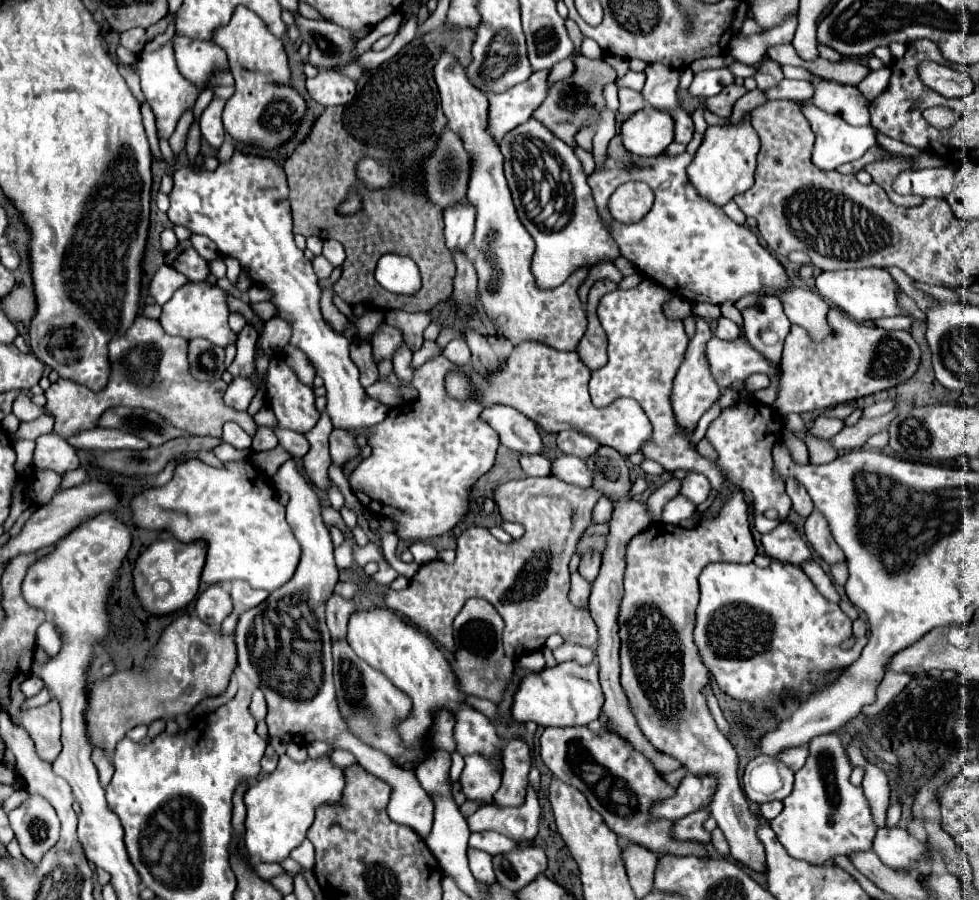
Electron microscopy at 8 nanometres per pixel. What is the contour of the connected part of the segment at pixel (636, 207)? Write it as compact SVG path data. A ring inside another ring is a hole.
M627 182L617 188L611 212L619 222L637 222L653 206L653 190L645 182Z

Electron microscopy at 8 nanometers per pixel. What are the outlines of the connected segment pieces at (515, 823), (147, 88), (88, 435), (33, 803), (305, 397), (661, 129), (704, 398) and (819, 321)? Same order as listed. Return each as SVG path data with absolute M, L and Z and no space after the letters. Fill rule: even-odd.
M529 786L523 806L499 808L495 804L485 804L467 818L467 824L471 832L495 830L513 840L529 840L537 836L539 818L541 806L537 802L537 794Z
M171 42L161 46L161 50L155 50L151 54L141 54L133 66L137 68L137 74L141 78L141 90L145 94L145 100L151 106L153 114L155 114L157 134L163 136L163 138L169 138L175 130L175 124L177 124L181 112L185 108L193 108L201 90L197 90L189 80L185 80L179 74L177 66L175 66L175 56L173 56Z
M91 428L81 430L77 436L67 440L71 446L81 450L117 450L117 448L129 448L129 450L145 450L149 448L149 442L123 430L107 430L107 428Z
M31 796L19 808L11 810L9 822L23 856L35 864L59 840L59 818L53 806L41 796Z
M271 358L269 370L267 370L267 404L275 412L277 426L305 434L309 432L317 420L319 420L319 410L315 408L315 394L311 386L305 386L303 382L297 380L295 372L285 364L281 358Z
M645 106L621 124L621 142L637 156L659 156L673 142L673 120L669 114Z
M695 318L695 326L697 326L697 330L695 330L693 338L691 338L689 344L687 344L687 354L685 354L685 360L683 360L683 364L681 364L679 372L677 372L677 376L675 376L673 396L671 396L677 422L679 422L685 430L689 430L689 432L695 430L699 418L717 402L717 398L719 398L719 394L721 394L721 390L719 390L715 378L711 378L711 370L709 370L709 366L707 366L707 356L703 354L703 346L705 346L707 338L713 338L713 330L711 330L709 322L703 320L703 318Z
M787 286L779 294L779 300L785 308L787 318L793 324L803 326L815 340L821 340L829 332L829 326L825 320L829 304L819 294L797 286Z

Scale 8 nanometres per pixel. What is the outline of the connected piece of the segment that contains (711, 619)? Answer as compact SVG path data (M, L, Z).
M771 560L767 568L759 568L751 564L709 564L699 578L701 586L701 602L697 606L695 620L695 646L703 664L709 670L709 676L717 686L731 698L755 702L761 706L775 706L771 702L783 690L797 690L801 694L809 694L823 676L823 670L847 668L853 664L867 638L855 638L853 648L843 650L841 642L853 636L851 618L839 608L839 604L827 602L811 586L811 580L803 574L799 566L785 564L779 560Z

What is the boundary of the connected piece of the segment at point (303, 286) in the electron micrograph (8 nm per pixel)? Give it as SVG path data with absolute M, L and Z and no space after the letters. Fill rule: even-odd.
M239 148L233 150L233 156L227 162L219 162L217 170L209 172L203 168L185 166L175 170L175 186L169 194L169 220L173 224L181 224L195 234L203 234L217 244L217 250L223 256L235 258L241 264L241 270L247 274L251 284L261 284L265 290L271 292L271 302L277 308L279 318L287 320L291 326L291 344L297 346L315 368L315 374L323 378L327 388L327 414L333 420L335 428L341 430L355 430L365 428L381 422L387 416L387 406L369 398L359 384L359 370L349 358L349 340L335 332L321 314L319 300L321 300L321 286L319 278L315 276L311 262L303 256L303 252L293 242L291 232L291 207L289 201L289 186L283 168L265 156L259 154L243 154Z

